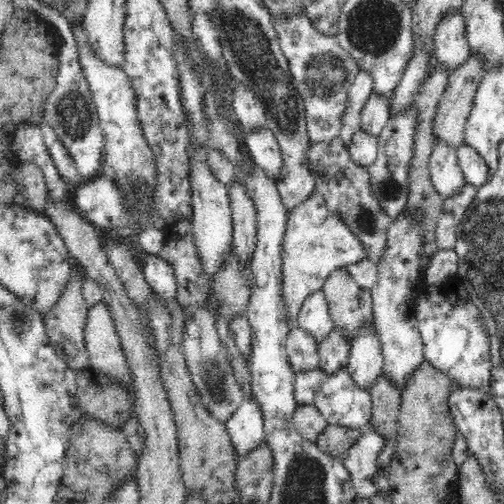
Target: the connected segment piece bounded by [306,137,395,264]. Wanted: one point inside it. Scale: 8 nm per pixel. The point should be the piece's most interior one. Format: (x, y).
(346, 186)

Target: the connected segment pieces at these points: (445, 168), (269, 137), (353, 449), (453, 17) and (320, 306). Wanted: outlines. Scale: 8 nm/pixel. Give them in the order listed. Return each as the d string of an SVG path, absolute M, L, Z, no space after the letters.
M435 141L429 160L431 182L443 200L456 196L466 186L464 173L458 164L457 148Z
M268 128L252 130L245 137L245 146L253 162L266 171L266 176L278 184L282 178L283 156L274 134Z
M372 425L360 431L360 438L344 454L343 463L352 475L356 498L368 499L379 492L375 483L376 458L384 448L384 437Z
M460 9L448 11L434 33L438 62L451 71L460 68L470 58L471 47L466 36L466 23Z
M318 289L307 296L299 310L296 324L316 339L318 344L324 338L328 338L328 334L334 328L334 323L330 316L328 299L322 289Z

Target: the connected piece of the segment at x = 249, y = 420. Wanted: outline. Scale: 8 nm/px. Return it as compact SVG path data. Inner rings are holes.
M253 394L246 395L242 399L240 406L232 413L225 425L232 439L232 445L236 449L236 460L253 451L253 448L265 440L264 415Z

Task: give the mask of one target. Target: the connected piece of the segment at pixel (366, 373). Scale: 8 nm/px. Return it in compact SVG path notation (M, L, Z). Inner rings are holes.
M374 323L364 325L350 340L347 368L356 385L370 390L383 373L384 355Z

